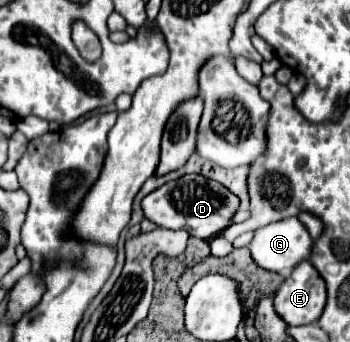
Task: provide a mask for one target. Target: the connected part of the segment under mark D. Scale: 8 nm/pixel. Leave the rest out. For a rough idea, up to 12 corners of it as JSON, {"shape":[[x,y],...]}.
{"shape":[[186,174],[142,200],[160,228],[210,240],[230,226],[238,198]]}

